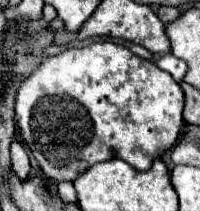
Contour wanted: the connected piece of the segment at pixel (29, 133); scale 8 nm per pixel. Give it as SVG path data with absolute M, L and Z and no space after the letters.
M98 41L82 49L66 49L60 55L46 57L16 91L16 123L20 137L44 175L56 183L74 181L92 165L110 159L122 159L136 171L150 169L156 157L162 157L178 143L184 127L182 109L184 93L170 73L112 41Z

